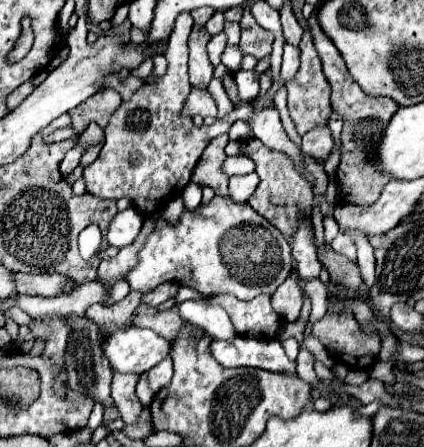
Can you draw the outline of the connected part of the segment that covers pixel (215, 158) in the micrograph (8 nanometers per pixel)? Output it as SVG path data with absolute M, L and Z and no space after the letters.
M227 134L209 142L209 146L205 148L201 162L195 166L195 172L191 178L193 182L197 182L201 186L211 186L215 190L215 194L221 194L221 196L229 196L229 190L227 190L229 178L221 172L221 164L225 160L223 148L227 146L227 142L229 142Z

